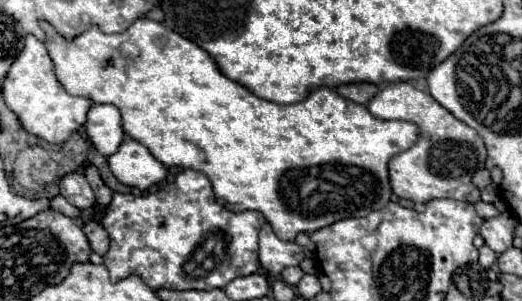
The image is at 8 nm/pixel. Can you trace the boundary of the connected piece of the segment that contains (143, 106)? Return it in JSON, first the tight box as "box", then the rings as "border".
{"box":[40,17,418,241],"border":[[[146,17],[136,19],[124,33],[106,35],[98,27],[90,27],[88,31],[76,35],[74,39],[60,37],[60,33],[56,33],[56,29],[52,25],[48,25],[46,21],[40,21],[40,27],[46,33],[46,41],[44,43],[48,47],[48,53],[50,53],[52,61],[54,61],[56,77],[60,79],[60,83],[64,85],[64,89],[70,95],[84,95],[84,97],[92,99],[94,103],[112,103],[112,105],[116,105],[120,109],[120,113],[122,113],[124,131],[132,139],[136,139],[138,143],[146,145],[150,149],[150,153],[160,163],[164,163],[166,167],[184,167],[184,169],[194,169],[194,171],[204,173],[210,179],[210,183],[212,183],[216,199],[224,207],[228,207],[230,211],[246,211],[246,209],[260,211],[266,217],[266,221],[274,227],[276,235],[282,241],[294,241],[294,237],[298,233],[312,233],[312,231],[328,227],[328,225],[332,225],[332,223],[336,223],[340,219],[366,217],[368,213],[386,207],[390,197],[392,197],[392,187],[390,187],[390,177],[388,177],[388,161],[394,155],[410,149],[418,141],[418,125],[416,123],[410,123],[410,121],[382,121],[382,119],[374,117],[368,111],[366,105],[358,105],[358,103],[338,95],[332,87],[320,87],[308,99],[304,99],[300,103],[292,103],[292,105],[278,105],[278,103],[260,99],[260,97],[252,95],[246,87],[242,87],[236,81],[230,81],[228,77],[224,77],[220,73],[220,69],[216,67],[216,63],[212,61],[212,57],[204,49],[196,47],[196,43],[176,35],[174,31],[166,29],[162,23],[146,19]]]}

